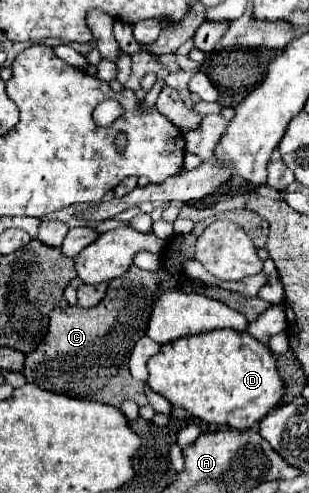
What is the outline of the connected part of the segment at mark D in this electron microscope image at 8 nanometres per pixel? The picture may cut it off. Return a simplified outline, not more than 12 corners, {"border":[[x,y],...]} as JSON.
{"border":[[231,329],[165,343],[155,393],[247,431],[283,405],[265,343]]}

